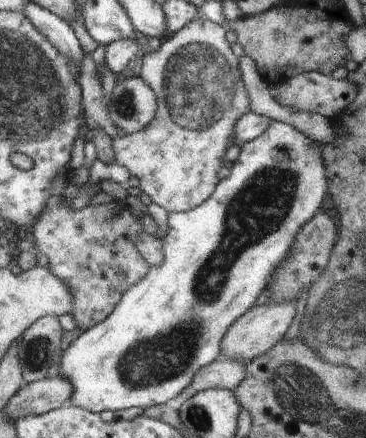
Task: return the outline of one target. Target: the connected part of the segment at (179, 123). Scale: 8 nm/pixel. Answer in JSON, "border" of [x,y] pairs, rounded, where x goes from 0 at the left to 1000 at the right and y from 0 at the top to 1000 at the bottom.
{"border":[[[533,39],[511,57],[443,91],[432,116],[413,114],[380,130],[374,167],[423,210],[432,235],[429,258],[393,295],[342,313],[320,308],[320,288],[295,256],[292,226],[262,164],[251,119],[230,119],[213,187],[224,203],[224,258],[243,297],[276,297],[306,317],[311,372],[333,377],[355,400],[380,409],[380,434],[393,436],[418,466],[448,473],[459,484],[508,484],[566,459],[601,416],[593,390],[609,379],[609,354],[620,338],[645,326],[642,279],[675,256],[686,256],[680,219],[653,160],[648,128],[615,87],[615,62],[568,46]]]}

